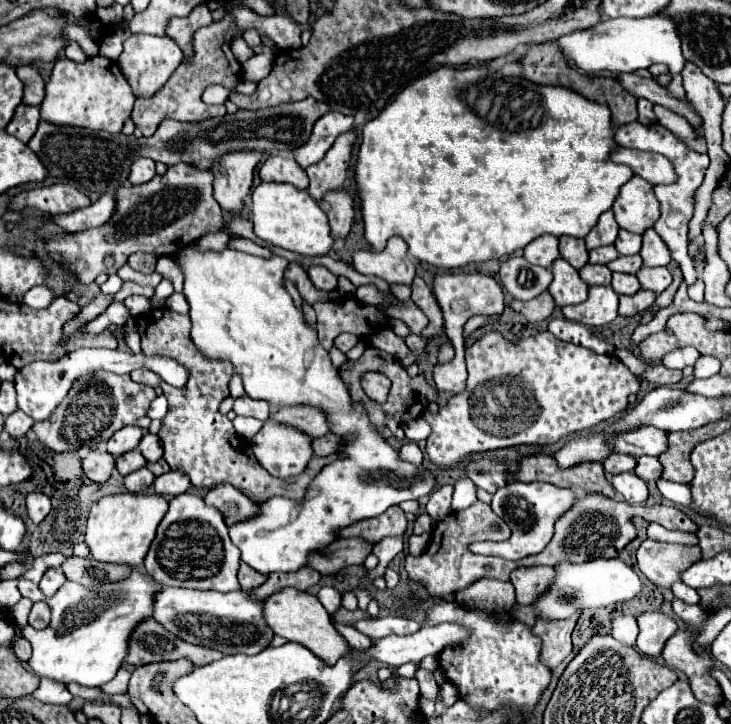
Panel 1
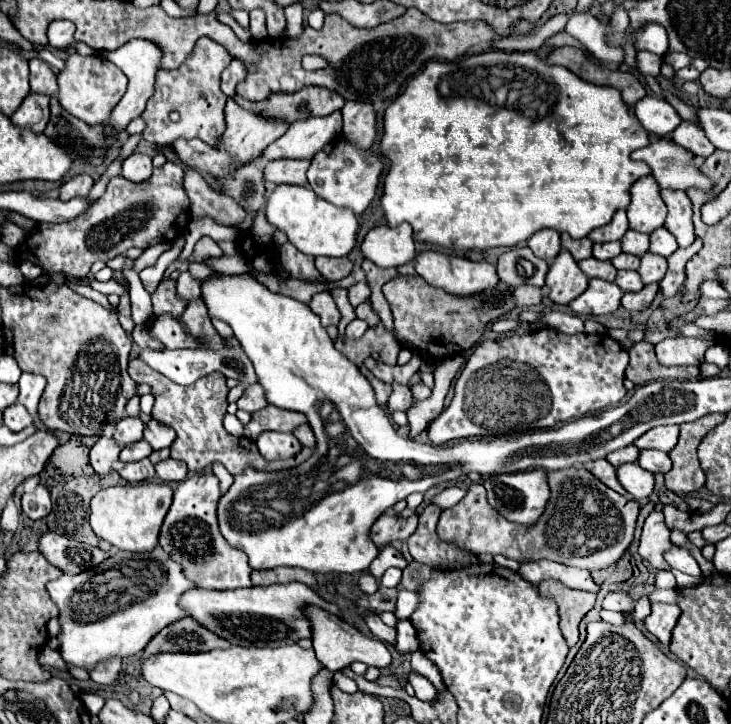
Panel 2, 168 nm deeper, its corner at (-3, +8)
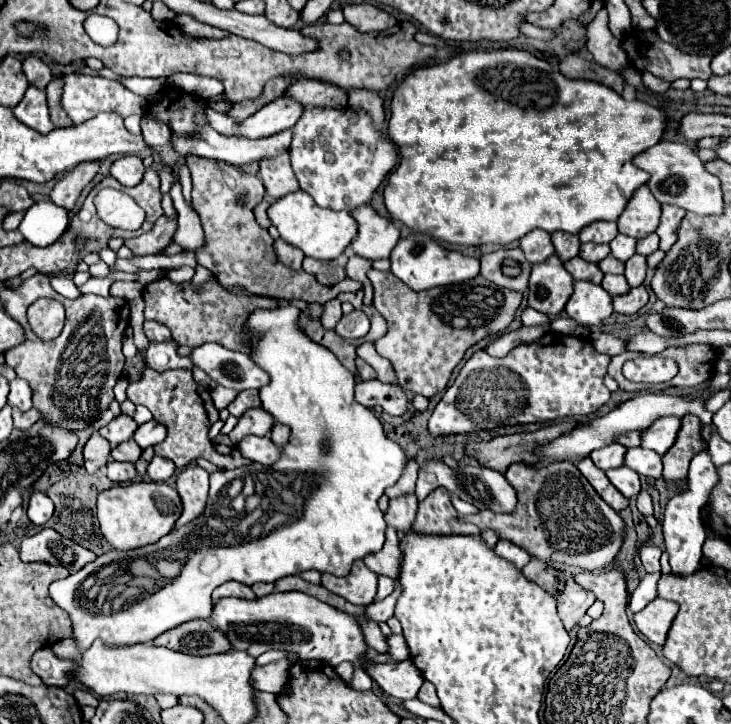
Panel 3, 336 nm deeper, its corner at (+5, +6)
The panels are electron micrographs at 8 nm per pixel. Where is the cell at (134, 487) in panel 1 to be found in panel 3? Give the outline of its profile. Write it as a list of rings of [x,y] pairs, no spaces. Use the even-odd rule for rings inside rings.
[[[109,462],[107,464],[107,478],[121,484],[121,482],[131,482],[137,478],[135,466],[129,462]]]

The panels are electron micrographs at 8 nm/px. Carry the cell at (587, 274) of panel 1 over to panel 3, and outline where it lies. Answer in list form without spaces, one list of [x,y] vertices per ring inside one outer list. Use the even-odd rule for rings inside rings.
[[[579,256],[567,260],[565,268],[573,276],[573,280],[587,280],[587,282],[593,282],[593,284],[601,284],[601,280],[603,280],[603,272],[599,270],[599,266],[585,262]]]

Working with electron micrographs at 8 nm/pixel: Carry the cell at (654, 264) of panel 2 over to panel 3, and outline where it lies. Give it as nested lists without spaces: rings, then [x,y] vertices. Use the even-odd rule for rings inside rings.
[[[635,254],[625,262],[625,280],[629,286],[641,286],[645,280],[645,272],[647,272],[645,256]]]

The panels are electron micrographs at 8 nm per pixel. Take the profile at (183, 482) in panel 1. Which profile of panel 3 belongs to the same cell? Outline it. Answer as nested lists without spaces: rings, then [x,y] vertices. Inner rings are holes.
[[[155,456],[149,466],[147,466],[147,474],[151,480],[155,482],[165,482],[175,474],[175,464],[169,458],[159,458]]]

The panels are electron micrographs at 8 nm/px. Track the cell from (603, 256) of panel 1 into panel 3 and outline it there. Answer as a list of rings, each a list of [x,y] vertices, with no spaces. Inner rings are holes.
[[[587,242],[587,244],[581,244],[581,250],[579,250],[579,256],[587,262],[601,262],[605,256],[609,256],[609,244],[593,244],[593,242]]]

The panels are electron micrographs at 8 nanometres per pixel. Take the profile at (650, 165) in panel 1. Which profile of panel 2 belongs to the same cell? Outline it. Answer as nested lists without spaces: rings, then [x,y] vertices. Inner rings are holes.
[[[669,140],[651,142],[649,146],[635,150],[631,158],[651,166],[651,174],[661,188],[687,190],[695,186],[705,192],[711,188],[711,180],[699,174],[699,168],[695,160],[689,156],[689,152],[675,142]]]

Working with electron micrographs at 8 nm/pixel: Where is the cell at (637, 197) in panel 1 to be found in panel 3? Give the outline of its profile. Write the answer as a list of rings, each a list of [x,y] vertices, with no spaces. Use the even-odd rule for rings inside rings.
[[[643,186],[635,190],[635,196],[631,196],[627,208],[621,212],[617,220],[617,226],[621,234],[639,240],[657,230],[659,218],[661,218],[661,204],[655,200],[651,190]]]

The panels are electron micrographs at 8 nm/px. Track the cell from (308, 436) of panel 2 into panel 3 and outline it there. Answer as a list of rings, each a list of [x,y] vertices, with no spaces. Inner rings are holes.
[[[275,422],[273,428],[271,428],[271,440],[273,440],[279,448],[283,448],[283,446],[287,444],[287,440],[289,440],[289,428],[287,428],[285,424]]]

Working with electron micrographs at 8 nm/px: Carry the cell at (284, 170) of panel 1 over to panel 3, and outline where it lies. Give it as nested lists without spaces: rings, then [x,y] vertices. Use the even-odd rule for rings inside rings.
[[[287,152],[263,160],[261,170],[259,170],[259,178],[263,180],[263,184],[267,188],[267,194],[273,200],[279,200],[279,198],[299,190],[299,182],[293,174]]]

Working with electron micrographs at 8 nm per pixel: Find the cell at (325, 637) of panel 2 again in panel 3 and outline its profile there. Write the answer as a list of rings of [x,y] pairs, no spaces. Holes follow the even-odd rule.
[[[411,660],[391,664],[367,664],[369,676],[389,694],[401,700],[417,698],[423,684],[423,674],[411,664]]]

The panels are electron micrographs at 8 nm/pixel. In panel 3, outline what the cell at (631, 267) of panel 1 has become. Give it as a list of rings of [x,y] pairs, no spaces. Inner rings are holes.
[[[607,256],[607,258],[601,260],[597,266],[599,266],[603,272],[609,272],[609,274],[623,274],[623,272],[625,272],[625,264],[623,264],[621,260],[613,258],[613,256]]]

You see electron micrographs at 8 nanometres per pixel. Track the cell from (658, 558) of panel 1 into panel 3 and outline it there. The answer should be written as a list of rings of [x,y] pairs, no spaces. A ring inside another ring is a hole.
[[[641,490],[641,492],[637,494],[637,508],[639,508],[639,512],[643,512],[643,516],[649,516],[649,514],[653,514],[651,496],[649,496],[645,490]]]

